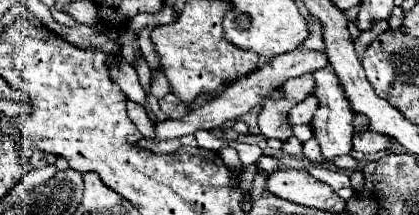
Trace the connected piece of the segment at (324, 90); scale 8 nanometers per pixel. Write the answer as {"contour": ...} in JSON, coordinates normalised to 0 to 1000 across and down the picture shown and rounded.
{"contour":[[[790,302],[752,330],[747,358],[752,358],[752,451],[761,460],[761,507],[757,507],[742,581],[747,581],[747,628],[761,656],[771,740],[785,758],[800,721],[828,721],[842,693],[842,674],[838,674],[842,516],[838,516],[838,488],[828,479],[828,451],[819,442],[819,405],[814,405],[809,358]]]}

